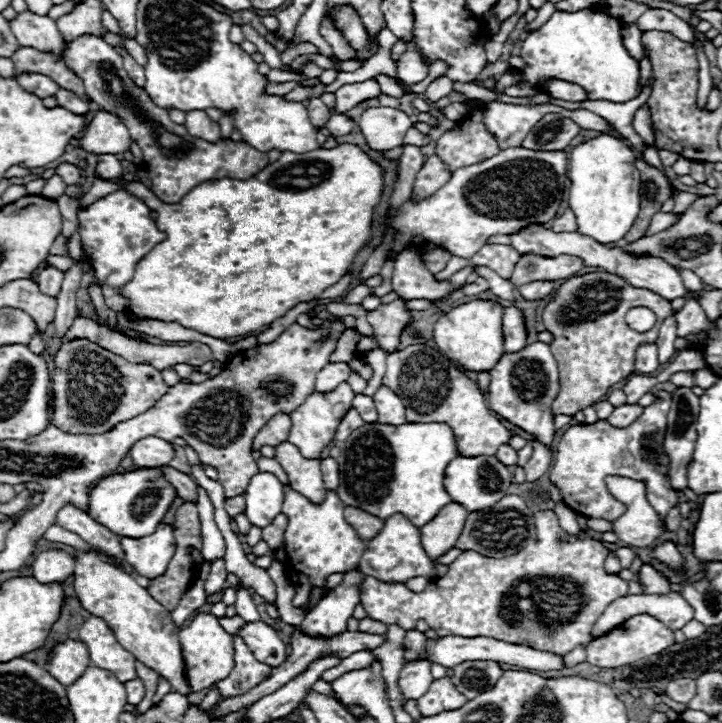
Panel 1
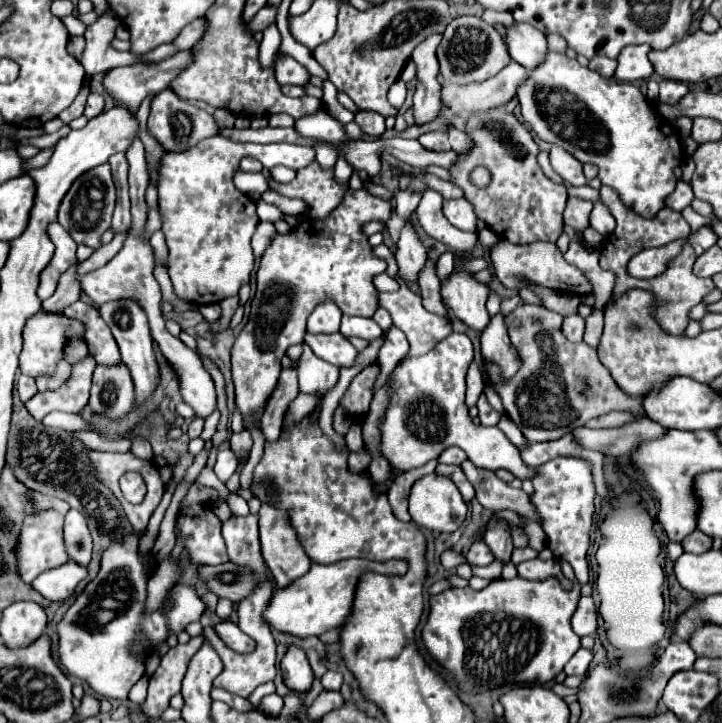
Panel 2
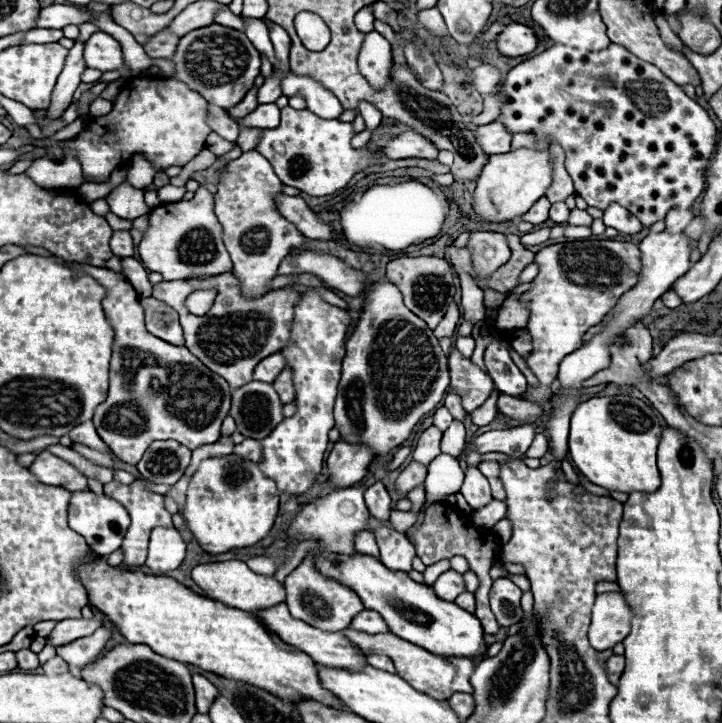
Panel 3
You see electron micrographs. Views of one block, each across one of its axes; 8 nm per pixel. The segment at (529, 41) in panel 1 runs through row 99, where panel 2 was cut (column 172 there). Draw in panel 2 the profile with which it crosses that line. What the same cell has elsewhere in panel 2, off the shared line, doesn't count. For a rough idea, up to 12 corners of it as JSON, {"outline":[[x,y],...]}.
{"outline":[[144,532],[104,550],[58,622],[60,664],[108,700],[206,604],[176,584],[146,612]]}

